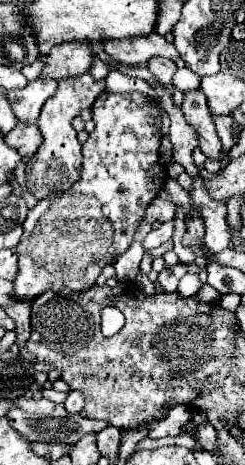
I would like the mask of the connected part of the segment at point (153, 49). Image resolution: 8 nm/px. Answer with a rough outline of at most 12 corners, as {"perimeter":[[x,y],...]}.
{"perimeter":[[156,32],[144,38],[104,40],[110,58],[126,66],[148,58],[180,58]]}

